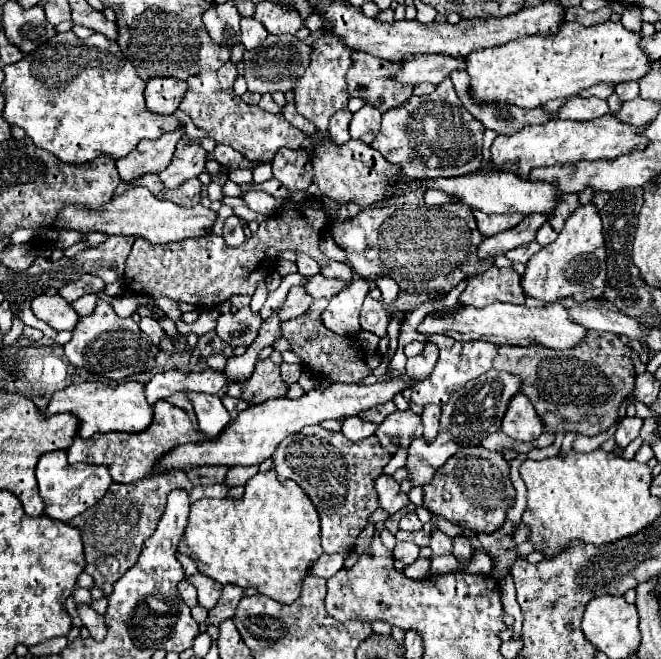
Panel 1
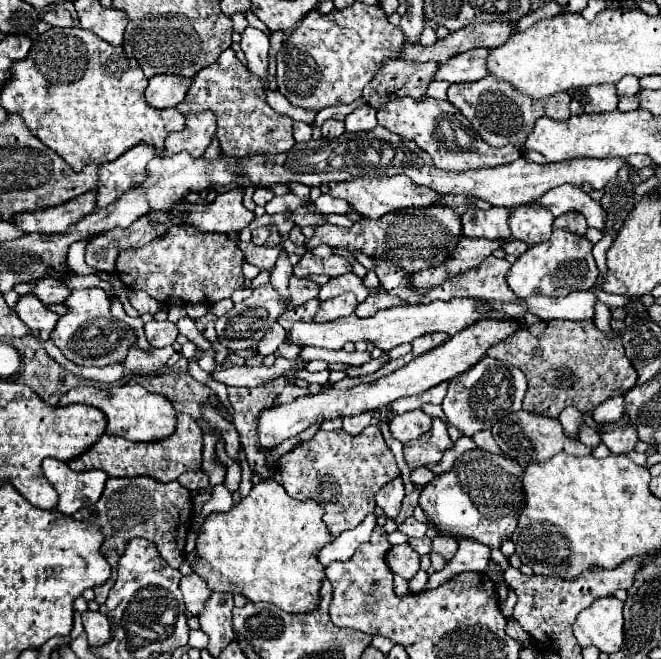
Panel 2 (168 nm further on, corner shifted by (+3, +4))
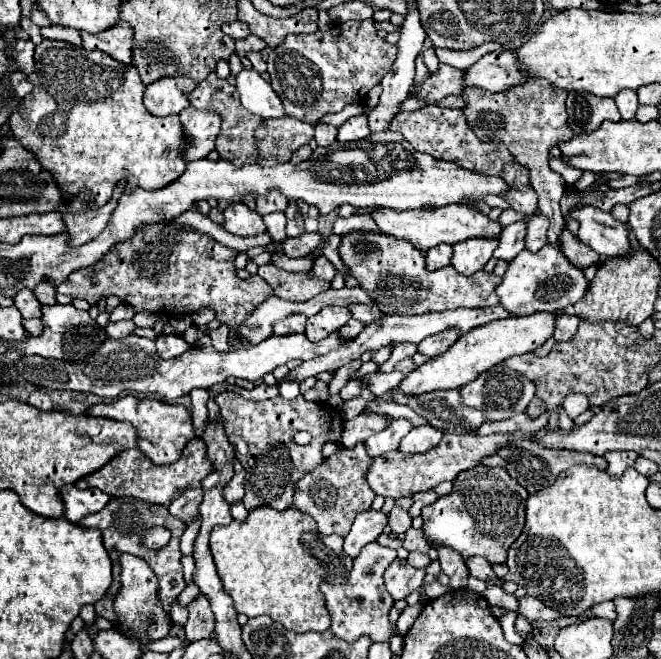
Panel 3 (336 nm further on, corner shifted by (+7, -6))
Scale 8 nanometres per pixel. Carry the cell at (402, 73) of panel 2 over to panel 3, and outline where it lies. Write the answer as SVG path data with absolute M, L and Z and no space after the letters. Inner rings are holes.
M441 63L435 73L429 73L423 83L415 85L415 91L411 93L411 97L425 99L427 103L437 103L445 95L459 95L463 91L461 77L463 77L461 69Z

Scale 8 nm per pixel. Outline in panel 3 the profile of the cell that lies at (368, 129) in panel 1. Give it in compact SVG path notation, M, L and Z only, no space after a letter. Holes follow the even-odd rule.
M357 115L357 117L347 119L347 121L339 127L337 141L341 141L341 143L345 143L345 141L359 141L359 139L367 137L369 133L371 133L371 129L369 129L367 115Z

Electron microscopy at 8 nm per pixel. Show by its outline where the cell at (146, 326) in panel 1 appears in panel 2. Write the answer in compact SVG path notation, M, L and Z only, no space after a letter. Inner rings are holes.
M149 321L145 323L145 335L153 347L167 347L175 343L179 331L177 331L177 325L171 321L163 321L163 323Z

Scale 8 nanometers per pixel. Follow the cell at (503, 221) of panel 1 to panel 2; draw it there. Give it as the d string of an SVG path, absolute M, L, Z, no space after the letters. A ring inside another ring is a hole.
M491 207L489 211L471 209L461 215L461 233L469 239L485 237L485 239L511 239L509 233L509 209Z

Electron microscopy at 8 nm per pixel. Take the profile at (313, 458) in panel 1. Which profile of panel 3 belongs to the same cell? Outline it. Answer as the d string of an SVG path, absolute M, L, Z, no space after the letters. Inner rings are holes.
M357 443L353 449L347 449L347 447L339 449L335 455L325 457L323 463L319 463L313 471L305 473L297 481L293 505L301 513L313 517L313 521L317 523L317 529L323 535L337 533L345 537L357 513L369 511L375 499L375 493L373 489L369 489L369 483L367 483L367 471L371 465L373 465L373 457L367 453L365 443Z

